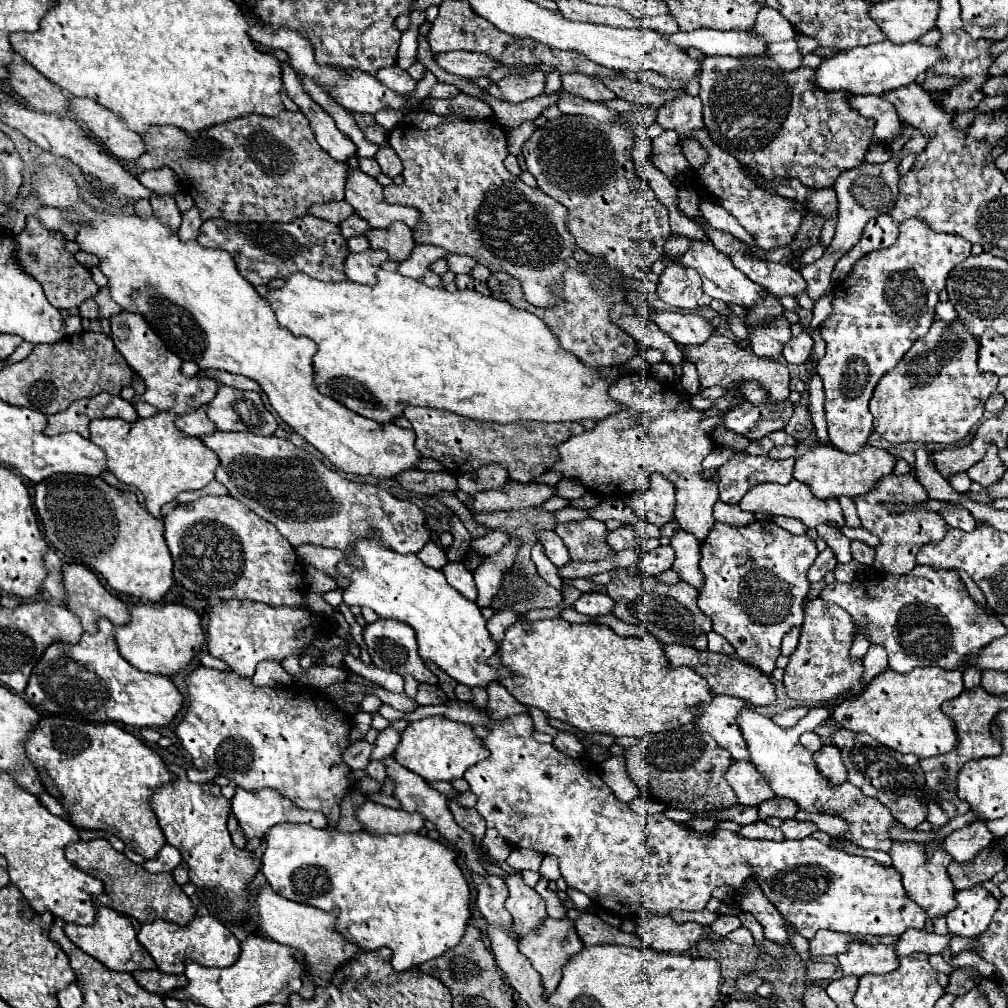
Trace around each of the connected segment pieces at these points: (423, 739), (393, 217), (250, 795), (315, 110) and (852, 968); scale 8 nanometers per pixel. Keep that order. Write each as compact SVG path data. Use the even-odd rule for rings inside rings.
M433 715L413 721L405 727L405 731L401 733L401 743L397 745L393 757L397 763L421 775L425 781L451 781L463 777L463 773L471 765L487 759L489 749L473 733L471 725L451 721L443 715Z
M359 169L347 175L345 201L349 201L355 207L359 217L367 219L373 227L381 229L389 227L395 221L401 221L411 229L417 229L417 223L421 219L421 213L413 207L389 205L383 197L383 187Z
M237 787L237 793L235 797L231 799L231 811L233 815L237 817L241 829L245 831L245 837L247 839L261 839L269 827L277 825L277 823L307 823L311 827L319 827L319 829L325 829L327 827L327 821L325 821L325 815L319 813L319 811L305 811L305 809L299 809L295 807L289 799L285 799L283 795L279 795L277 791L273 789L259 789L259 791L245 791L241 787Z
M283 65L283 83L285 83L285 91L287 95L299 105L299 109L309 117L311 121L311 129L315 133L315 139L317 143L337 161L343 161L347 163L349 157L353 157L357 153L357 147L355 143L345 137L337 127L335 127L335 121L333 117L321 109L301 87L301 81L297 79L297 73L289 67L289 65Z
M853 943L847 953L837 955L843 975L863 977L867 973L885 975L899 967L899 957L895 953L895 945L867 945Z

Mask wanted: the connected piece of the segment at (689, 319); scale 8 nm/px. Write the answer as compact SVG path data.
M659 311L651 319L679 345L701 345L713 333L717 333L717 329L711 325L709 319L695 313L683 315L683 313Z

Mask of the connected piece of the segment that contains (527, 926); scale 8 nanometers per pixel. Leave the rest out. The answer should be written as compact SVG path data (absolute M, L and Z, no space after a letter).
M509 873L505 877L505 883L509 889L509 899L505 901L505 907L511 913L513 927L521 939L531 933L541 923L541 919L547 917L545 901L533 887L525 885L521 873Z

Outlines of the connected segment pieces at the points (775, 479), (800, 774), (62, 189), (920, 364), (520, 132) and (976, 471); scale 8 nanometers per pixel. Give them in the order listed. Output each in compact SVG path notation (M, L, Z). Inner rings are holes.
M735 453L723 467L717 469L717 475L721 477L719 481L719 493L723 503L739 503L741 497L759 483L779 483L785 485L787 481L793 479L793 465L795 459L785 459L785 461L773 461L769 457L753 457L749 453Z
M743 709L741 717L739 717L739 727L747 741L751 761L757 765L757 769L761 769L761 773L765 773L765 777L769 777L769 783L773 785L775 795L795 801L801 811L837 815L843 821L847 821L849 827L845 833L837 835L837 841L849 841L863 849L877 849L877 851L889 853L891 843L893 843L889 829L897 825L897 821L893 819L889 809L885 805L881 805L877 799L863 795L863 791L859 787L851 785L849 781L843 781L841 785L833 787L819 773L819 769L813 761L813 753L807 751L799 743L801 733L813 731L827 717L829 717L827 709L811 709L795 727L783 729L783 727L775 725L769 717L759 715L755 709Z
M57 165L37 171L33 191L47 207L73 211L91 219L91 225L81 227L77 243L83 251L101 257L99 269L109 279L111 297L125 311L141 313L161 335L165 345L169 345L169 349L173 349L173 353L177 353L181 359L193 359L201 369L225 369L229 373L239 373L257 381L267 393L269 403L279 413L279 417L345 473L391 479L407 469L417 469L417 461L423 455L415 447L415 433L411 429L401 429L395 423L381 425L349 411L339 401L317 393L313 373L313 355L317 353L317 345L309 337L295 337L289 329L283 329L277 323L269 301L263 299L245 277L239 275L229 253L221 249L205 249L197 241L181 243L179 237L167 225L161 225L155 215L151 219L141 219L137 215L109 215L93 211L79 199L73 177Z
M957 317L955 321L951 321L951 323L947 323L947 321L943 321L943 319L935 319L935 323L931 325L929 333L923 335L923 337L919 337L919 339L913 343L913 347L905 353L905 357L901 359L901 363L899 363L893 371L885 373L885 377L881 377L877 389L873 391L873 397L871 397L871 401L869 401L869 411L873 413L873 429L875 429L883 439L887 439L889 443L909 443L909 441L915 441L915 443L957 443L957 441L963 441L963 439L971 433L971 429L979 423L979 419L983 417L985 401L987 401L989 395L995 391L997 381L999 381L997 375L979 371L979 367L977 367L977 359L979 359L979 357L977 357L977 351L979 351L979 339L977 339L975 335L971 335L971 333L963 327L963 321L961 321L959 317Z
M527 121L527 123L523 123L523 125L515 127L515 129L511 129L511 131L507 133L509 153L517 157L517 155L521 153L523 143L525 143L525 141L527 141L527 139L533 135L533 131L535 131L535 125L533 125L533 121Z
M989 449L989 453L985 453L985 457L977 465L973 465L973 469L967 471L967 475L971 481L977 481L983 487L987 487L987 485L999 483L1005 471L1007 471L1007 467L1001 463L997 451Z

